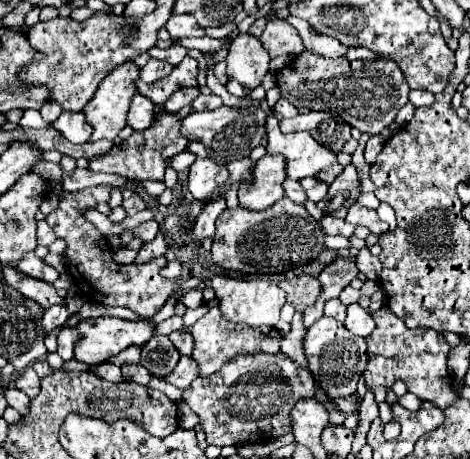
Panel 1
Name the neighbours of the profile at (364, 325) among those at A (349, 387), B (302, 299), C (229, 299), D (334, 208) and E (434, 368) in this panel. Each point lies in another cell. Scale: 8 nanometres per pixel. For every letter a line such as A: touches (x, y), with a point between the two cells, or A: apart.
A: touches (351, 331)
B: apart
C: apart
D: apart
E: touches (374, 328)

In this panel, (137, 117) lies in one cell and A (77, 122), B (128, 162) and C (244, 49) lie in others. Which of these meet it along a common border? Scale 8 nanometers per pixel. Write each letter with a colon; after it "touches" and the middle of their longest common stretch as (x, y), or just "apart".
A: apart
B: touches (147, 127)
C: apart

